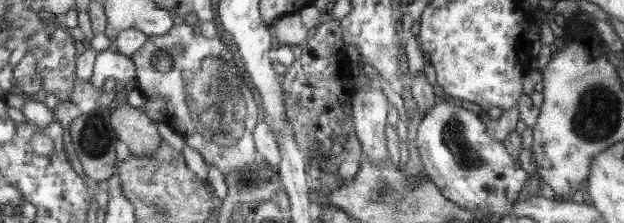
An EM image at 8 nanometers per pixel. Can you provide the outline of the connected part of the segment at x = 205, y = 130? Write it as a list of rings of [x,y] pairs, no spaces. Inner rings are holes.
[[[190,19],[184,24],[172,26],[172,29],[164,35],[151,35],[146,45],[140,49],[140,55],[131,55],[131,60],[138,71],[138,83],[140,93],[148,100],[157,97],[166,101],[166,115],[164,120],[170,123],[170,127],[179,134],[189,147],[196,149],[202,155],[207,166],[214,164],[220,170],[221,177],[227,177],[232,171],[243,174],[244,169],[251,169],[255,161],[255,142],[253,132],[259,123],[258,103],[252,97],[252,91],[246,83],[250,79],[242,75],[243,70],[235,53],[230,51],[220,36],[206,38],[202,34],[199,22]],[[158,53],[166,53],[172,57],[172,68],[168,72],[160,72],[152,66],[152,57]]]

